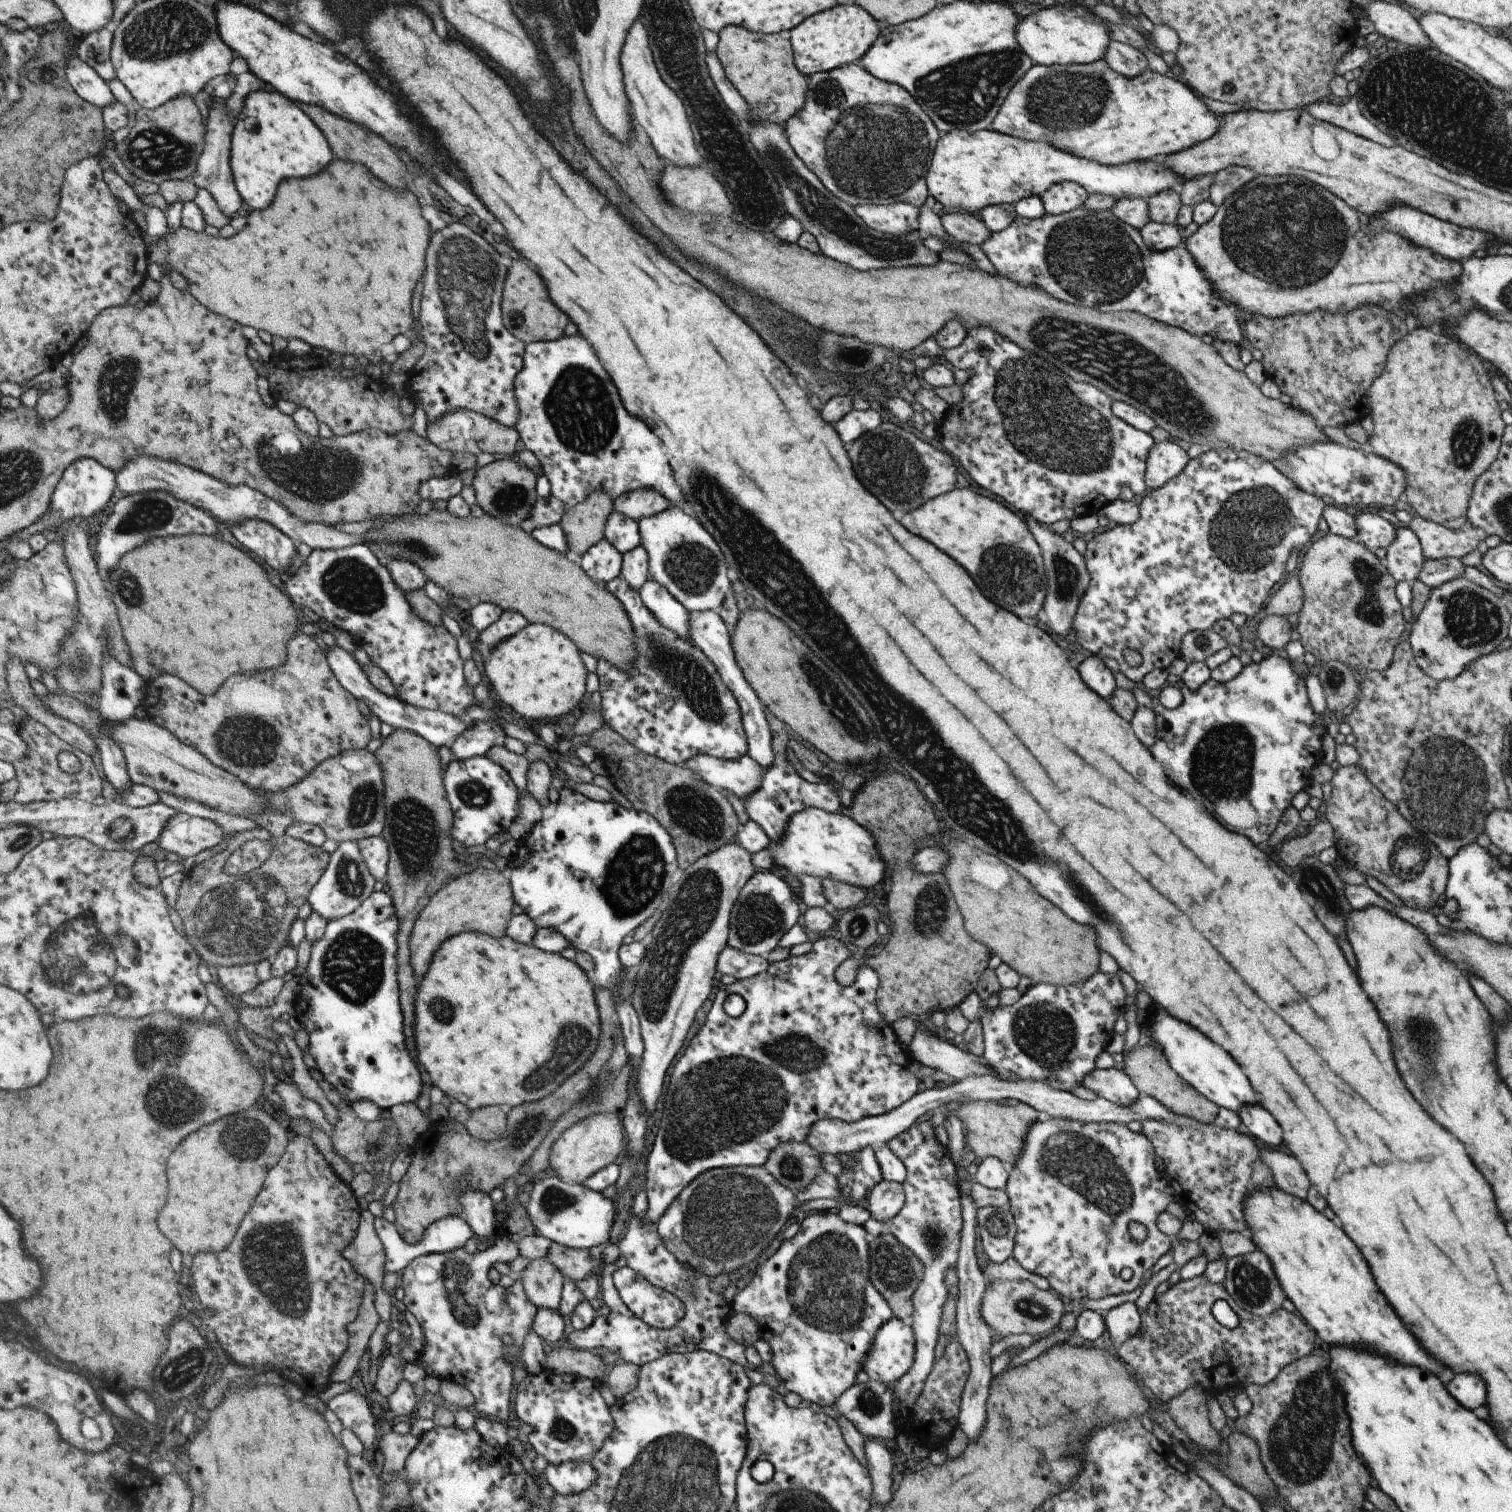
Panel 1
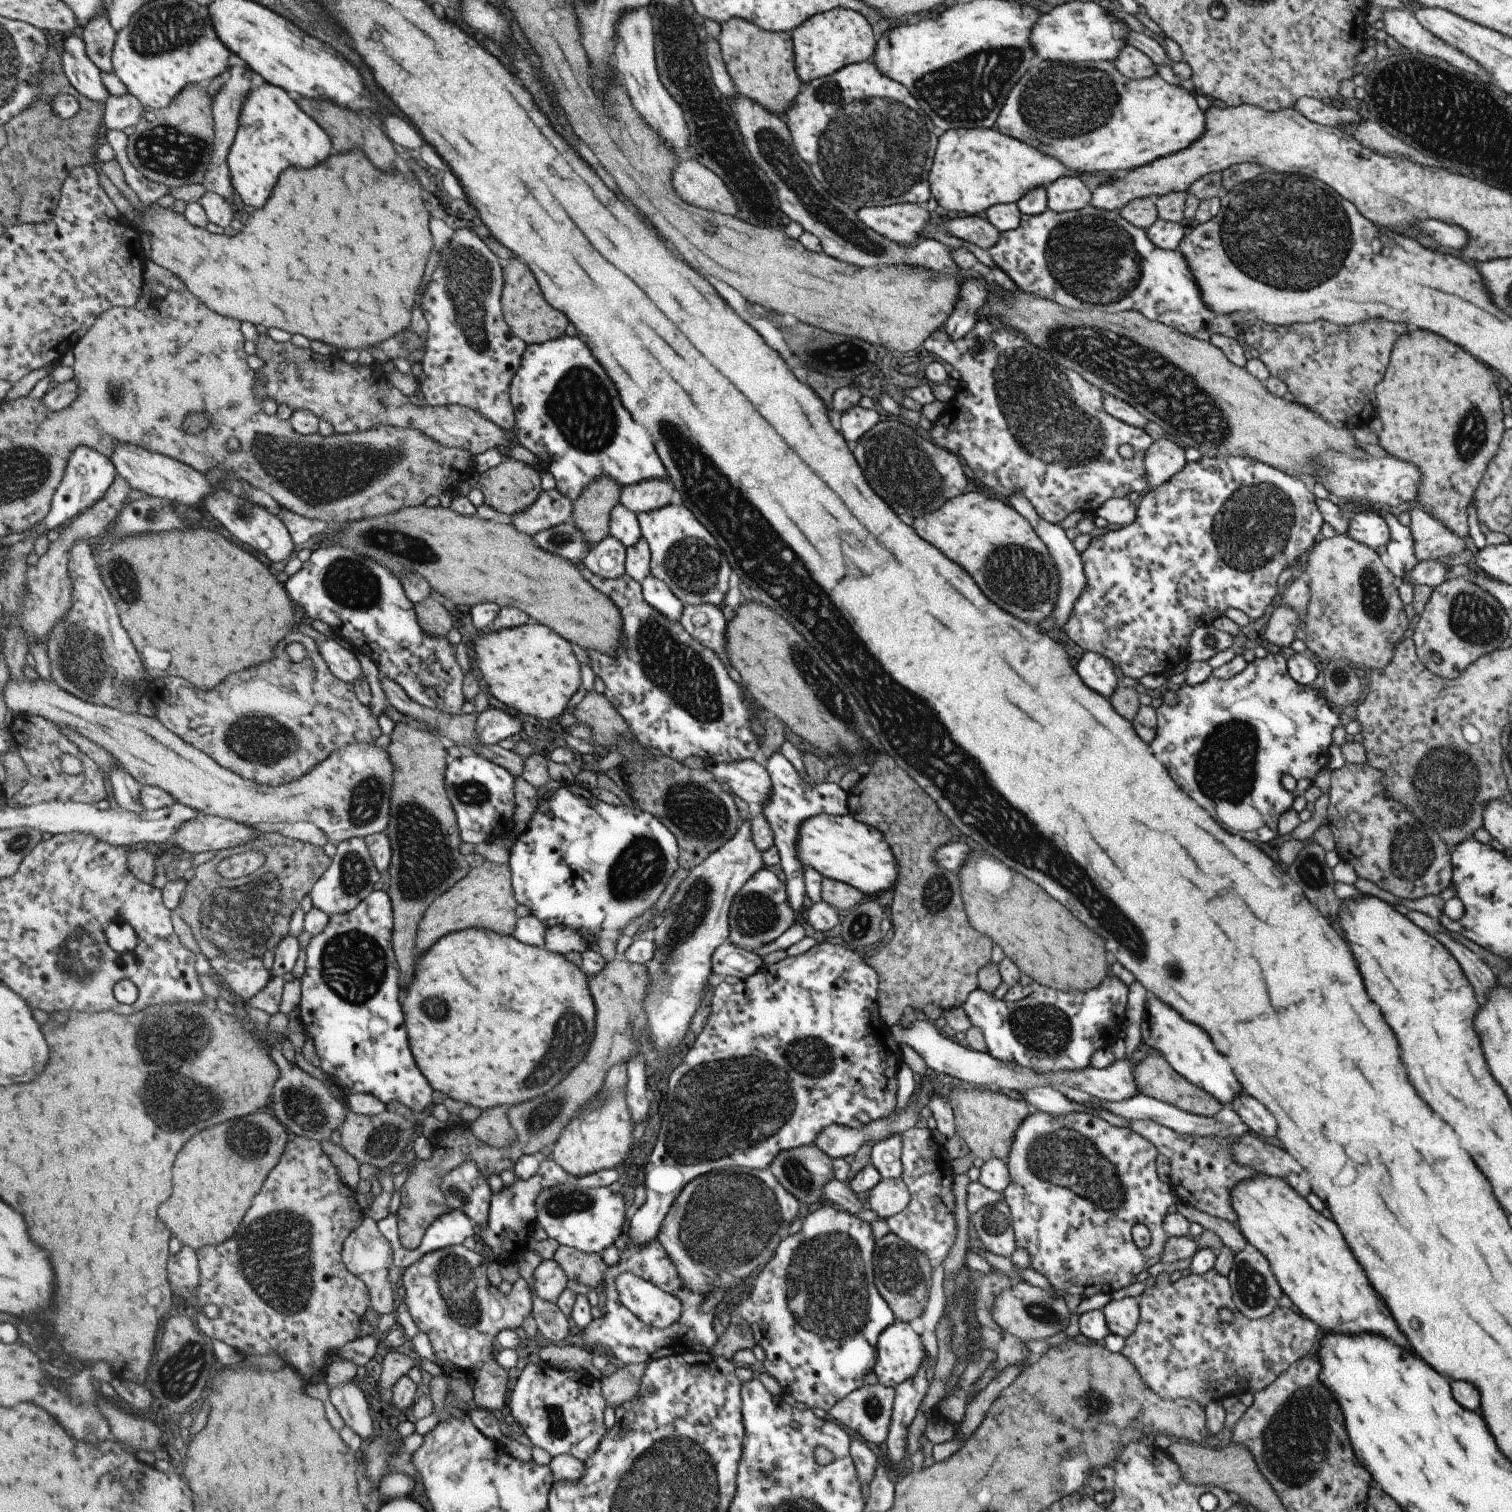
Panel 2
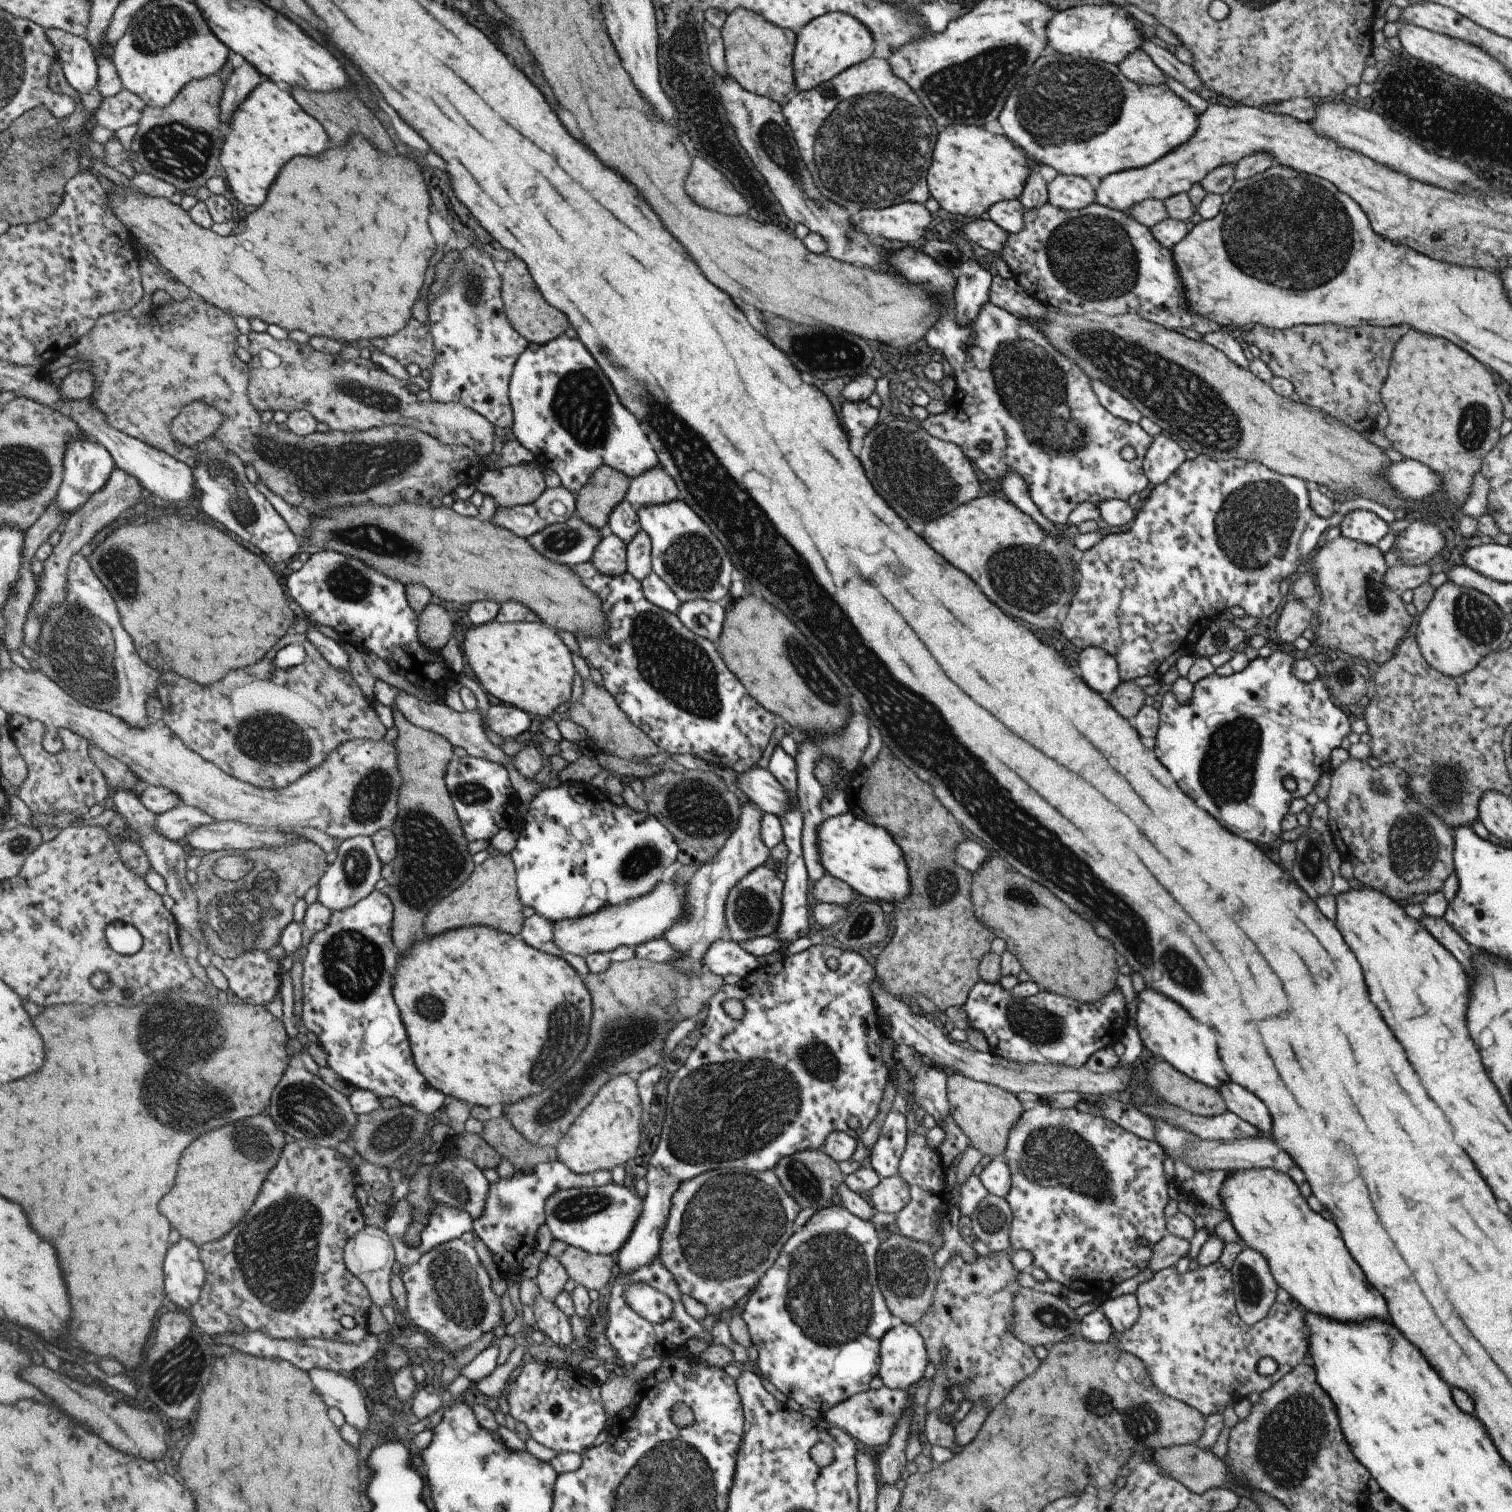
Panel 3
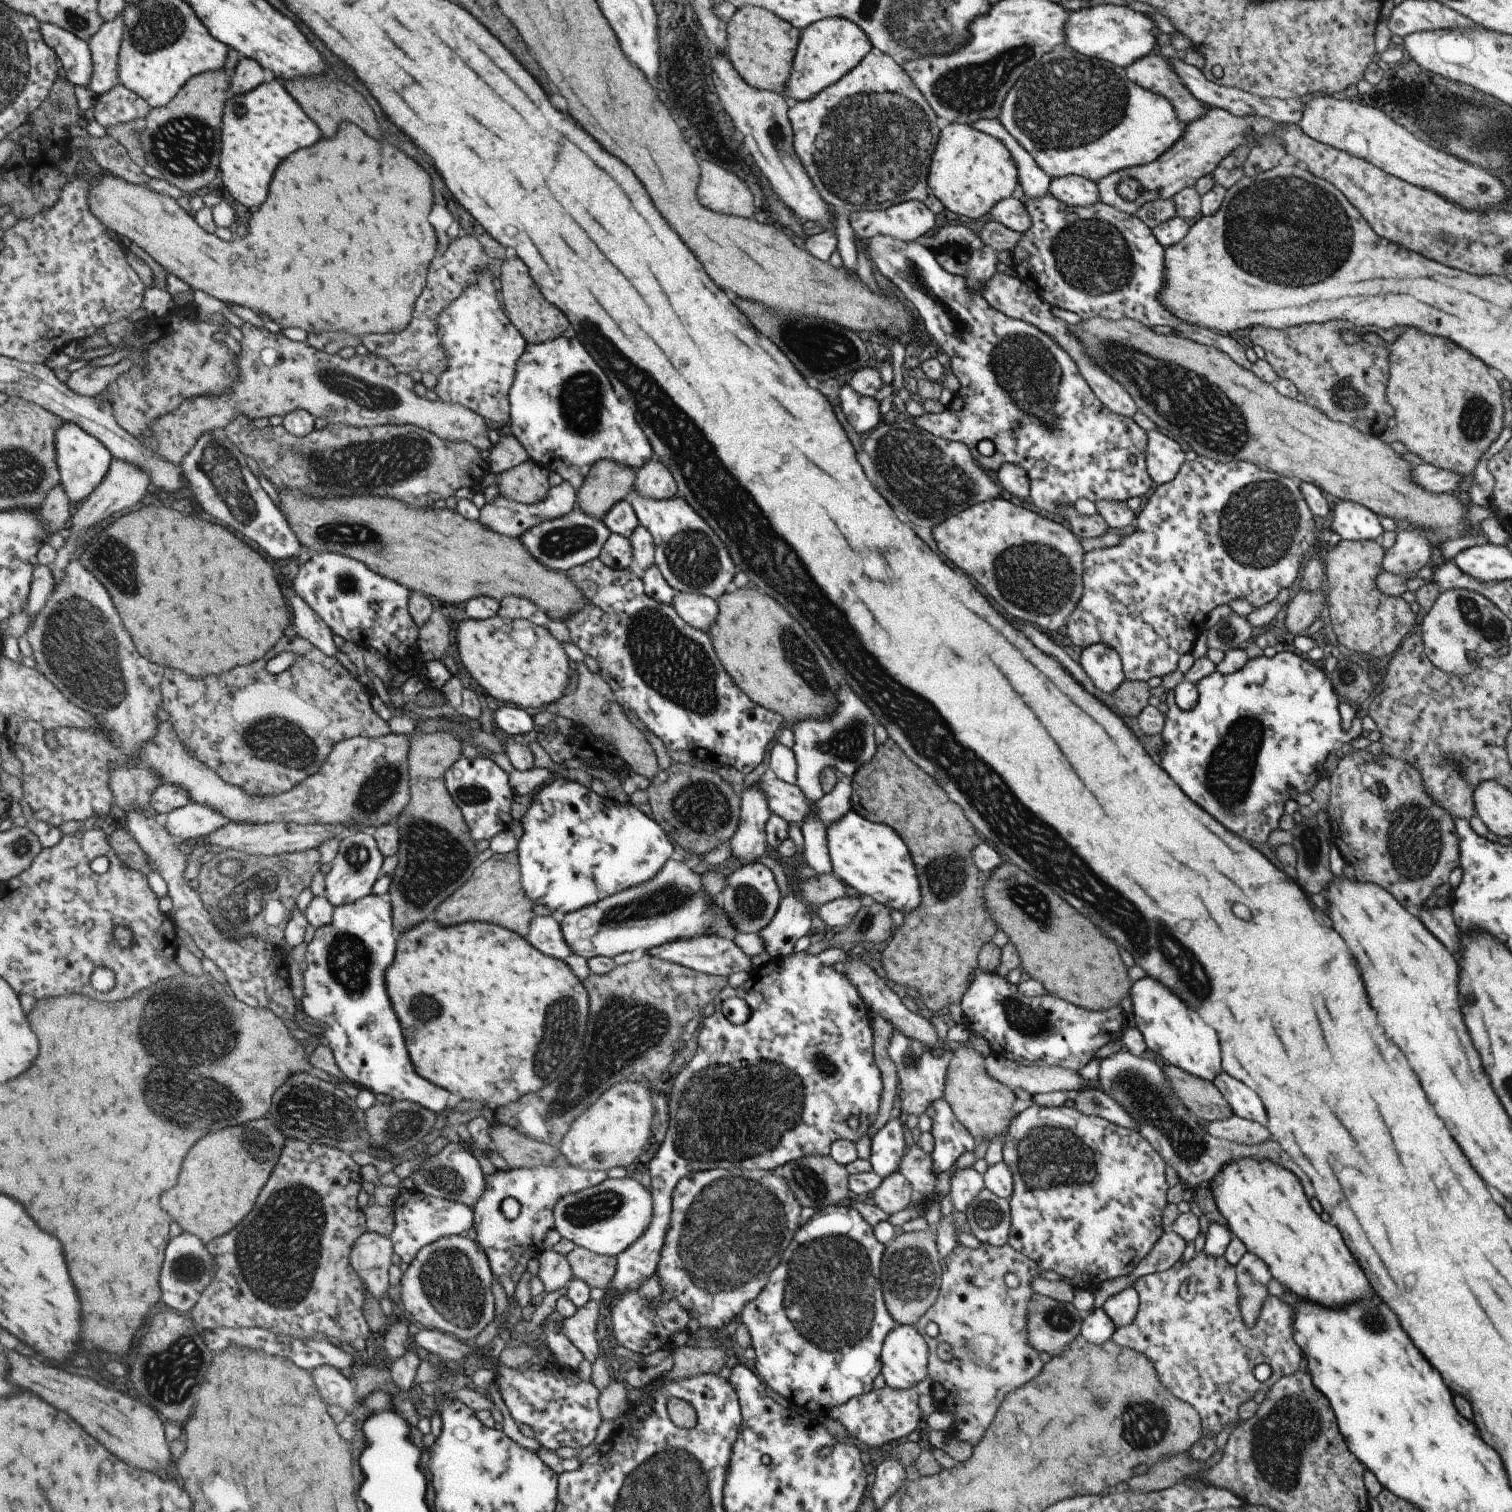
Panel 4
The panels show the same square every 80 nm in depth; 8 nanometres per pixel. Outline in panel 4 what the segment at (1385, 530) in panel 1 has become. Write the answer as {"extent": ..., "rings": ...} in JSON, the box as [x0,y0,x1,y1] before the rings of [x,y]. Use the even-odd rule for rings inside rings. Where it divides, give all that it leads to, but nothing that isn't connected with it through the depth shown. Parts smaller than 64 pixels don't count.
{"extent":[1330,501,1384,540],"rings":[[[1338,501],[1332,509],[1330,531],[1340,540],[1379,540],[1384,532],[1379,517],[1368,508],[1353,501]]]}

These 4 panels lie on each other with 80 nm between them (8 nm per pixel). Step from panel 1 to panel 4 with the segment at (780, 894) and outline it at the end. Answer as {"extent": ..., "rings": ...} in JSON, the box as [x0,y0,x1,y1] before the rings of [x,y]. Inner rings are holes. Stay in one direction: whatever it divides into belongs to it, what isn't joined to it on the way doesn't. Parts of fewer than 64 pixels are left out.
{"extent":[719,863,780,934],"rings":[[[745,863],[733,869],[724,882],[719,894],[719,904],[728,914],[732,928],[736,932],[756,934],[769,924],[780,903],[780,893],[769,868],[760,863]]]}

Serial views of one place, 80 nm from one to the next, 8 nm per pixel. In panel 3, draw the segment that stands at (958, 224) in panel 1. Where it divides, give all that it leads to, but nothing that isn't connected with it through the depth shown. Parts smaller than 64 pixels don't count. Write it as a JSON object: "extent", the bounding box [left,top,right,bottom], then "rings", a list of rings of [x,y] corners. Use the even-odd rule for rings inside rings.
{"extent":[958,219,1008,252],"rings":[[[977,219],[974,222],[973,220],[972,222],[962,220],[958,226],[960,228],[959,232],[963,238],[991,252],[999,252],[1004,247],[1007,240],[1008,233],[989,219]]]}

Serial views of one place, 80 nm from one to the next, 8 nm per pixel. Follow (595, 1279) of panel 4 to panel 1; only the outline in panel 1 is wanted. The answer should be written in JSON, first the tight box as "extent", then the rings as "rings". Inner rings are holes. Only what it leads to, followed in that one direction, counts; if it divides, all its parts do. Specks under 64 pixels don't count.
{"extent":[547,1242,594,1281],"rings":[[[554,1242],[547,1258],[567,1281],[583,1280],[594,1272],[594,1261],[587,1249],[572,1249]]]}

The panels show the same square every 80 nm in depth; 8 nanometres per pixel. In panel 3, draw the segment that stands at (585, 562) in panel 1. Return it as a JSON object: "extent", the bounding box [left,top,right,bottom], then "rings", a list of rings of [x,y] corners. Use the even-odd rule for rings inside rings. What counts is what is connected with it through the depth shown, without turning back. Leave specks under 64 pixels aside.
{"extent":[591,532,626,575],"rings":[[[605,532],[591,558],[603,573],[618,575],[626,571],[626,544],[617,536]]]}

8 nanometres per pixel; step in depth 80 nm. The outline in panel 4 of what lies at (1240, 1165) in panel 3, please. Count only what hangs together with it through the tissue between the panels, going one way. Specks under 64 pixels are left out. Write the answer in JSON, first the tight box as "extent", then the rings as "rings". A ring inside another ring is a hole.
{"extent":[1093,1051,1313,1198],"rings":[[[1117,1051],[1112,1056],[1099,1061],[1097,1080],[1093,1086],[1100,1088],[1116,1100],[1125,1112],[1130,1113],[1131,1118],[1136,1122],[1136,1131],[1151,1145],[1151,1148],[1155,1149],[1155,1152],[1159,1153],[1165,1166],[1171,1166],[1175,1170],[1181,1183],[1193,1190],[1196,1186],[1209,1182],[1230,1160],[1271,1160],[1291,1170],[1299,1178],[1305,1196],[1313,1198],[1313,1188],[1307,1176],[1293,1164],[1293,1160],[1275,1142],[1265,1142],[1257,1146],[1240,1145],[1208,1135],[1188,1108],[1185,1108],[1185,1105],[1176,1097],[1162,1070],[1158,1060],[1136,1057],[1129,1051]]]}

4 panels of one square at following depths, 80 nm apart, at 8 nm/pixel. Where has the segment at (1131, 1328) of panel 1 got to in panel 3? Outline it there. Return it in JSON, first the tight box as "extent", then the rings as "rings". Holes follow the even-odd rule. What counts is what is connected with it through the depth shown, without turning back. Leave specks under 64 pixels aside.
{"extent":[1099,1294,1138,1333],"rings":[[[1134,1294],[1108,1297],[1100,1304],[1099,1309],[1112,1326],[1113,1333],[1130,1327],[1138,1315],[1138,1304]]]}

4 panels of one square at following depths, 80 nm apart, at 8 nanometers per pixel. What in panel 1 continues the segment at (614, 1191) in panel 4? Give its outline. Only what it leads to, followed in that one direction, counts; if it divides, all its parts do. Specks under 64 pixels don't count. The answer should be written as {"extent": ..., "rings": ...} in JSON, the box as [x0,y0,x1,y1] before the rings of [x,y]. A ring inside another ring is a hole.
{"extent":[526,1176,616,1249],"rings":[[[555,1176],[536,1183],[526,1209],[541,1235],[572,1249],[588,1249],[606,1244],[616,1216],[615,1203],[611,1199],[581,1184],[562,1181]]]}

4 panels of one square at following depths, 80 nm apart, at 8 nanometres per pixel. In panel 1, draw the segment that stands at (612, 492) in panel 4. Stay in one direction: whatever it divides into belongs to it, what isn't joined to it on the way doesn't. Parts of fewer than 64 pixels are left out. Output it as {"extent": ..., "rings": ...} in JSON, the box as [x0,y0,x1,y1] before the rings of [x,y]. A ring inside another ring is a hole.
{"extent":[559,489,613,554],"rings":[[[595,489],[581,503],[567,509],[559,522],[567,532],[567,551],[583,554],[605,538],[605,526],[613,508],[611,496]]]}

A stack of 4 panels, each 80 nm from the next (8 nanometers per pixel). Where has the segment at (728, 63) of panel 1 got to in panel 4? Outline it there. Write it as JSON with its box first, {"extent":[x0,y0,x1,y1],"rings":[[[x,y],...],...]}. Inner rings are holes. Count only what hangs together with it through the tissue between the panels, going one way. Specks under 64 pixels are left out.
{"extent":[725,7,800,93],"rings":[[[761,7],[736,8],[726,22],[725,58],[729,59],[735,72],[753,88],[779,93],[790,75],[792,58],[800,32],[780,16]]]}

